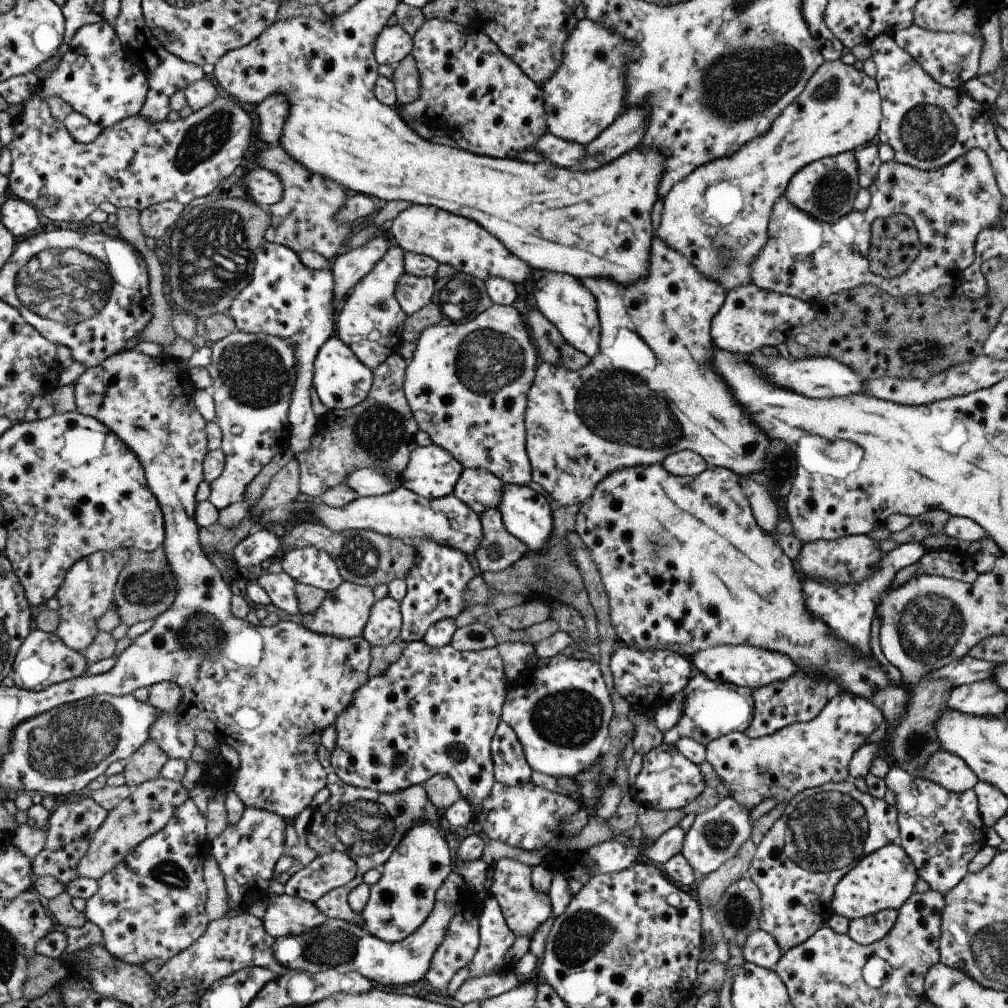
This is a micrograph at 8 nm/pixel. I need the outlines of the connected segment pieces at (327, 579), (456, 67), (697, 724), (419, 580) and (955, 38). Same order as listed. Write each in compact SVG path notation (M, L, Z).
M315 547L290 549L280 553L279 564L296 583L303 583L325 592L332 591L342 583L333 559Z
M426 19L412 36L410 55L414 58L420 81L417 100L396 108L398 115L403 113L400 117L405 124L419 120L434 130L451 130L457 148L496 159L515 159L520 152L531 150L538 137L547 132L541 86L526 77L479 27Z
M694 672L682 692L681 716L675 727L662 734L663 743L674 744L678 738L692 738L695 742L706 745L733 730L741 732L742 724L751 717L753 703L750 688L713 682L704 674Z
M422 539L410 542L414 548L414 563L404 578L405 596L400 600L401 626L399 640L404 643L421 641L425 631L439 619L454 619L465 608L462 594L473 576L473 568L467 563L466 556L451 547L443 547L433 541Z
M915 23L898 30L892 39L935 81L944 87L963 89L967 80L977 76L979 51L983 38L979 31L968 33L943 33L919 28Z

